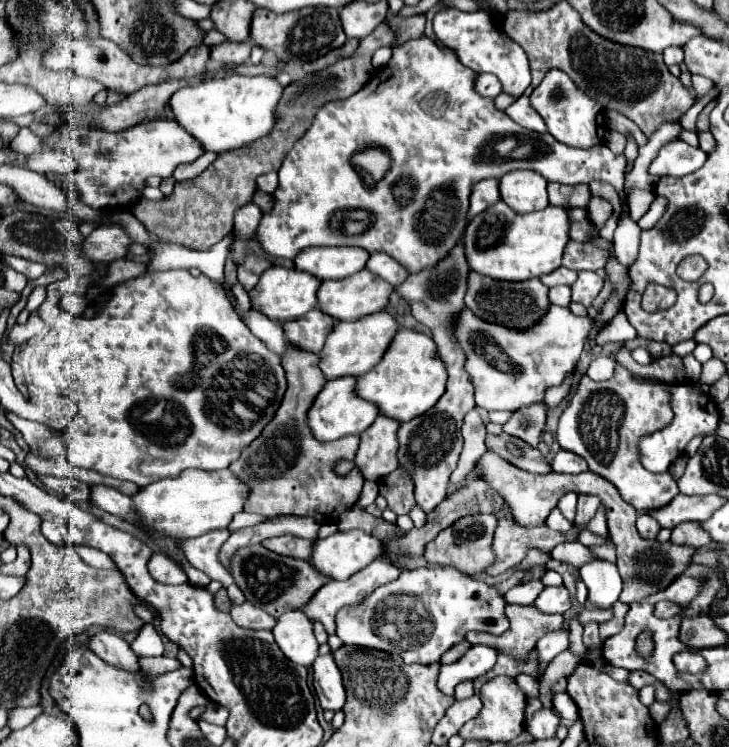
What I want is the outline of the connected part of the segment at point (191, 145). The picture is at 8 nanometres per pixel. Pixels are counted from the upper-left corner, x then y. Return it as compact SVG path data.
M153 119L119 133L67 125L59 127L53 137L45 137L45 141L51 147L63 149L79 163L79 171L71 177L73 185L79 187L81 201L97 211L105 207L131 209L133 201L141 197L147 177L171 177L177 165L193 163L205 153L201 143L181 129L175 119Z

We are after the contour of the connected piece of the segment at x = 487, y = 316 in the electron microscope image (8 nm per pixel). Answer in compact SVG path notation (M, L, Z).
M471 271L465 305L483 321L505 325L509 329L531 329L537 321L541 321L541 317L545 315L545 309L551 305L547 293L549 293L549 287L545 287L539 279L513 283L513 281L497 281Z

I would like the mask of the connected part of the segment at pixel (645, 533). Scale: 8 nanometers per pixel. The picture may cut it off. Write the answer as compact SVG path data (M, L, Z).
M643 513L643 515L637 517L637 531L639 531L641 537L645 537L645 539L655 539L657 533L659 533L659 529L661 529L659 523L657 523L651 515Z

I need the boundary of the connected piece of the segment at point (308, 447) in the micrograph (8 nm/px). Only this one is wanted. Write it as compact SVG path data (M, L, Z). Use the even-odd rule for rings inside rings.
M287 341L287 349L281 357L287 373L287 391L277 409L275 417L263 429L263 433L241 453L241 457L229 467L241 481L251 489L265 489L271 495L249 495L245 511L261 515L307 515L319 523L333 523L341 513L355 505L359 499L364 479L359 470L352 470L346 476L335 473L339 459L353 459L359 447L359 437L343 437L337 441L317 441L307 425L307 411L313 405L317 393L325 385L325 375L319 369L319 357L293 349Z

